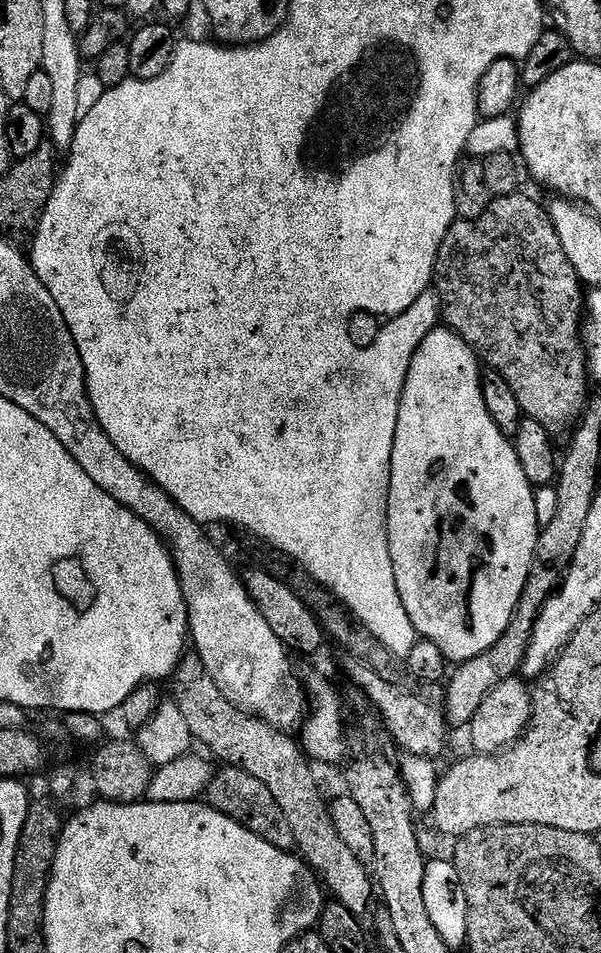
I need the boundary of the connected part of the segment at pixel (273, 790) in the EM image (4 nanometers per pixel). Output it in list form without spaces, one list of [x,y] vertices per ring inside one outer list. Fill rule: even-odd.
[[[185,655],[171,677],[171,699],[182,710],[186,726],[190,726],[193,741],[205,744],[221,761],[221,765],[230,768],[244,768],[282,806],[290,830],[294,830],[295,851],[302,857],[303,863],[316,873],[323,887],[333,892],[335,899],[355,916],[367,917],[368,907],[374,900],[374,880],[369,869],[354,853],[347,848],[346,842],[338,838],[334,822],[330,818],[330,804],[320,793],[320,784],[312,773],[310,763],[303,747],[291,739],[289,733],[262,722],[257,716],[248,716],[239,712],[233,704],[222,698],[222,692],[214,686],[214,680],[202,666],[200,657]]]

